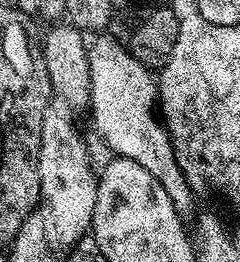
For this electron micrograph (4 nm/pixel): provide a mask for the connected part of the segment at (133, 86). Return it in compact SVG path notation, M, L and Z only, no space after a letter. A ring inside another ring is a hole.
M94 35L88 45L91 66L88 111L93 112L93 124L113 156L139 162L139 166L143 166L143 170L150 172L159 186L167 190L167 198L171 198L175 210L188 214L193 208L193 188L181 169L182 161L173 151L173 141L155 111L155 101L159 96L158 81L150 69L133 57L122 41L120 44L115 37L107 35Z

